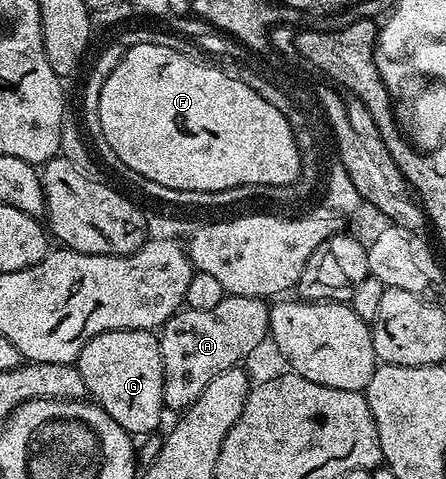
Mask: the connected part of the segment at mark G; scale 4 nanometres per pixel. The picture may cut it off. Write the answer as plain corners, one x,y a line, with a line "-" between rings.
131,328
130,330
114,330
113,332
103,332
86,346
82,346
80,356
74,361
76,369
80,371
80,376
84,384
88,387
88,396
101,408
118,422
127,432
131,432
133,437
143,438
149,432
157,431
161,426
160,415
166,412
164,406
164,371
162,370
162,354
160,353
160,342
155,331
146,328

